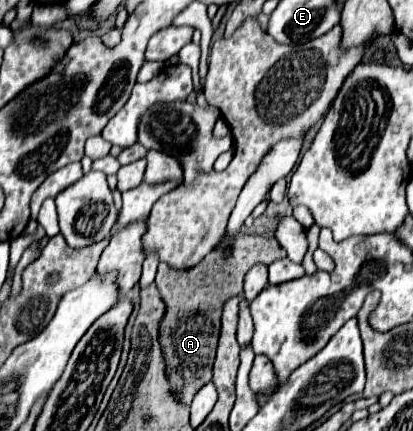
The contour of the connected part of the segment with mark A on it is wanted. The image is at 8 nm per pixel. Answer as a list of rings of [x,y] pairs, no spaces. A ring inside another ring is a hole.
[[[238,231],[232,239],[230,253],[218,245],[200,265],[192,269],[174,269],[166,263],[158,265],[156,285],[166,301],[166,315],[160,325],[160,345],[164,351],[168,379],[172,391],[180,391],[180,401],[190,403],[192,395],[212,379],[212,363],[220,337],[220,317],[224,303],[242,291],[244,275],[250,267],[264,263],[270,265],[286,257],[286,251],[274,237],[244,235]]]

